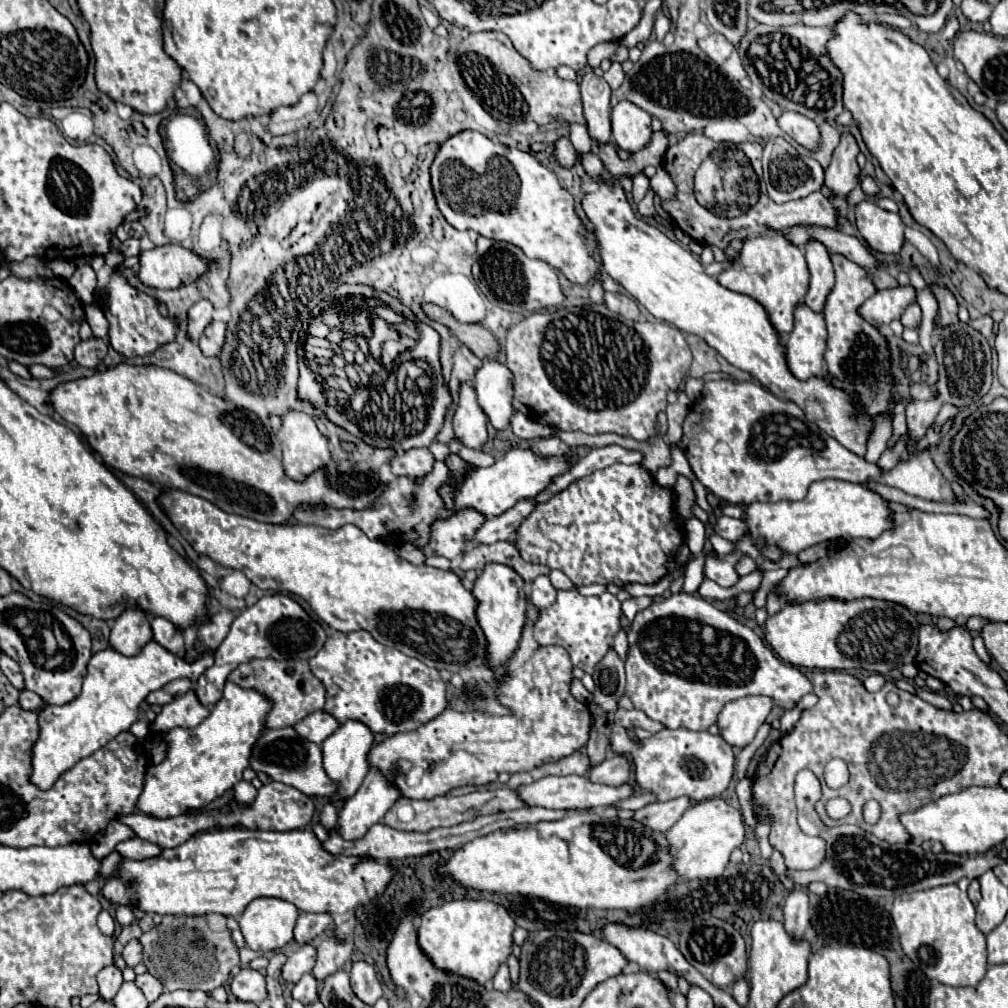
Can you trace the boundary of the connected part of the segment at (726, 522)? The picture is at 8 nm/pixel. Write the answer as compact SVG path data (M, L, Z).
M722 515L714 523L714 533L728 539L728 541L736 541L736 537L740 537L740 533L744 533L744 521Z

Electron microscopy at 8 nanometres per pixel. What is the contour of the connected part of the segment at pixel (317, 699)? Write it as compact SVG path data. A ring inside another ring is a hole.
M272 657L252 659L236 667L228 675L228 681L236 683L242 689L254 689L272 703L272 709L268 711L264 719L266 729L292 727L296 721L304 719L308 713L320 711L324 707L324 697L326 697L324 687L320 685L320 681L316 681L316 677L310 671L308 661L304 659L284 659L284 661L276 661Z

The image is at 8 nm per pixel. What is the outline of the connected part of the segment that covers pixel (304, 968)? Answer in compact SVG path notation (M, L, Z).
M312 943L296 947L282 965L282 979L286 983L296 983L304 973L312 971L314 963L316 963L316 947Z

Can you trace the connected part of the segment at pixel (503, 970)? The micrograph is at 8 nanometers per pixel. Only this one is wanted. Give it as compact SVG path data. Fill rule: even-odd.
M500 965L496 977L494 977L494 989L496 991L510 991L512 989L512 981L510 981L510 973L508 973L508 965Z

